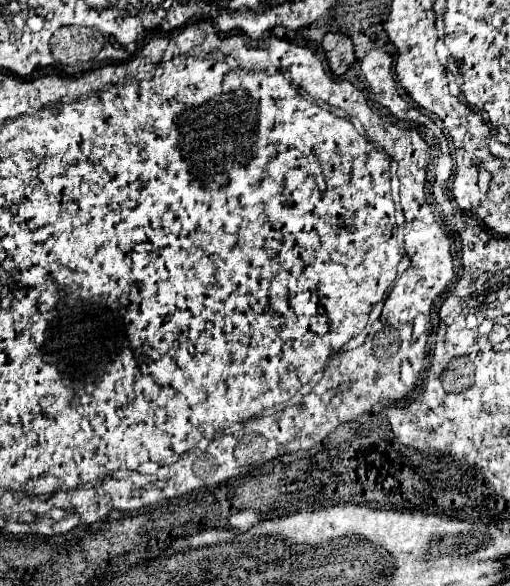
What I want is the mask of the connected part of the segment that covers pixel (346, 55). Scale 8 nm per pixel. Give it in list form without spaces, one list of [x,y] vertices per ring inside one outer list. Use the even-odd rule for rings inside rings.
[[[327,33],[323,37],[323,49],[329,61],[329,67],[335,75],[343,75],[355,61],[353,43],[343,33]]]

